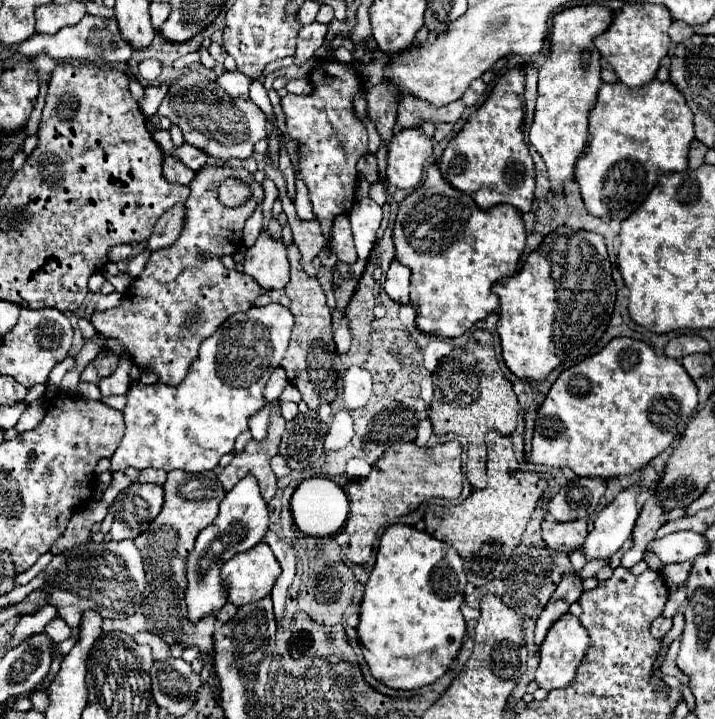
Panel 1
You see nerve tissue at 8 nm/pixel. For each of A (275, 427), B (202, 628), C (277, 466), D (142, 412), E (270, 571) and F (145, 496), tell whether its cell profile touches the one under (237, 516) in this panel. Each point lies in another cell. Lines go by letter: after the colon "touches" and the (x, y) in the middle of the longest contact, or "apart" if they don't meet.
A: touches (257, 482)
B: touches (185, 566)
C: apart
D: apart
E: touches (228, 560)
F: apart

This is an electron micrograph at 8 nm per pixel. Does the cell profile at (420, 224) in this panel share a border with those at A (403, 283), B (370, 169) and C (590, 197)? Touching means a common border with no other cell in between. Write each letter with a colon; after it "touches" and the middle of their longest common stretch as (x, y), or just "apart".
A: touches (409, 277)
B: apart
C: apart

